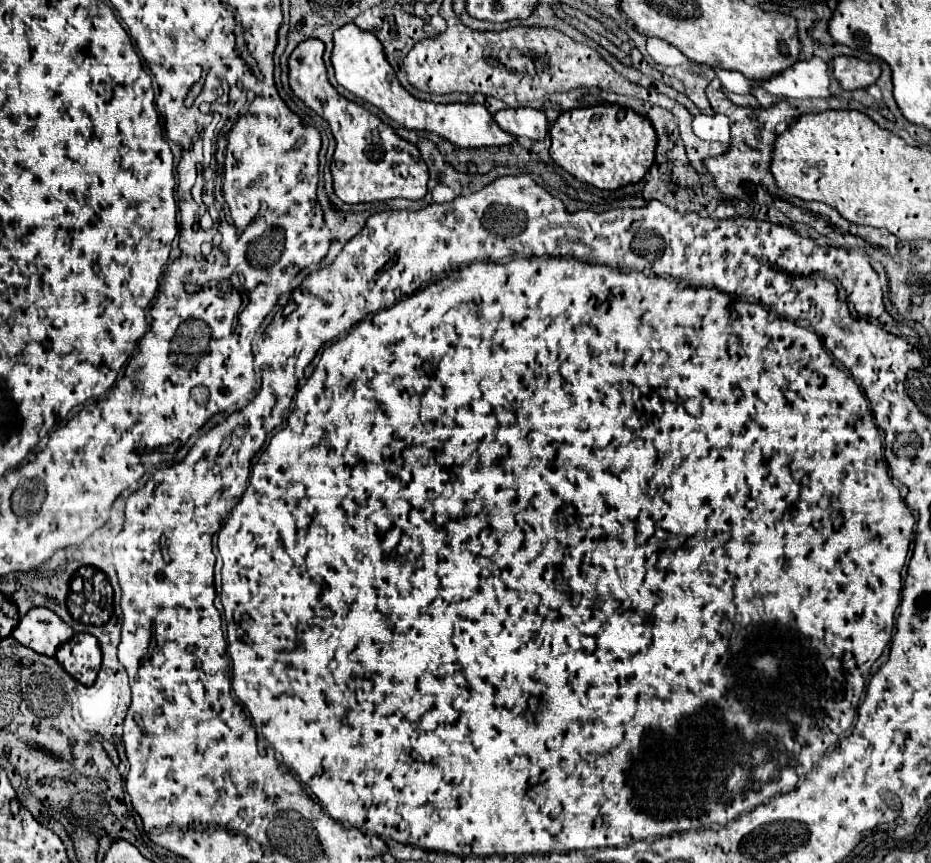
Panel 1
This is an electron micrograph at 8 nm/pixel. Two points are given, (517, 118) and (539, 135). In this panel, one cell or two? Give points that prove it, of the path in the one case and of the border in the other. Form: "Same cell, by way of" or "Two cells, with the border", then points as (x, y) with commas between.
Same cell, by way of (528, 127)

